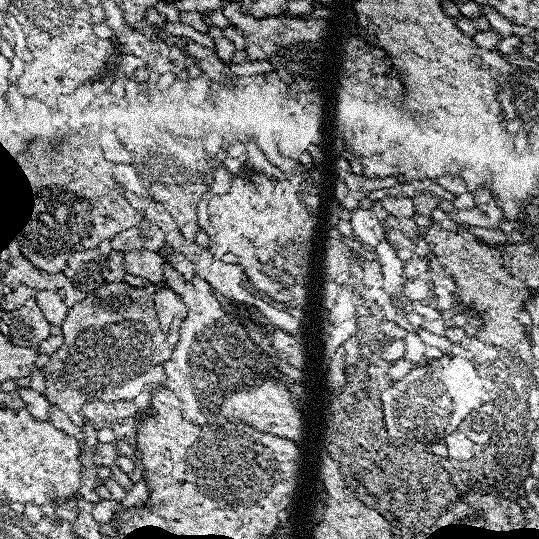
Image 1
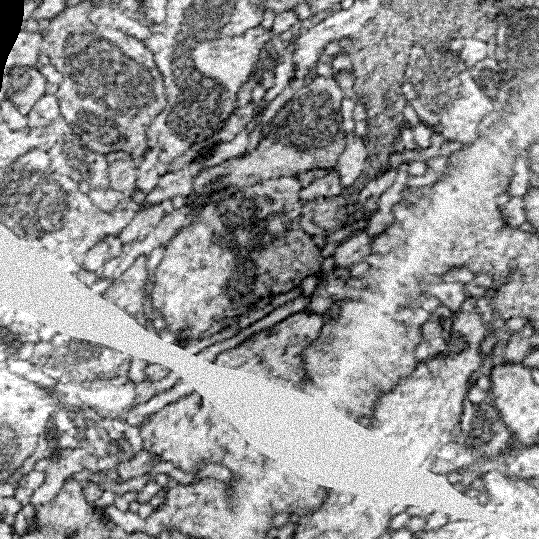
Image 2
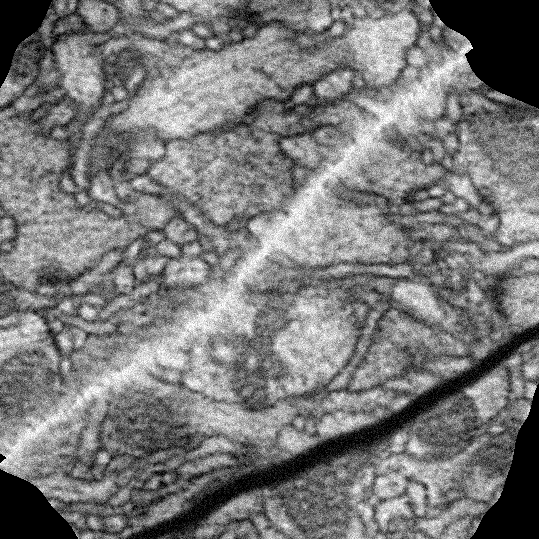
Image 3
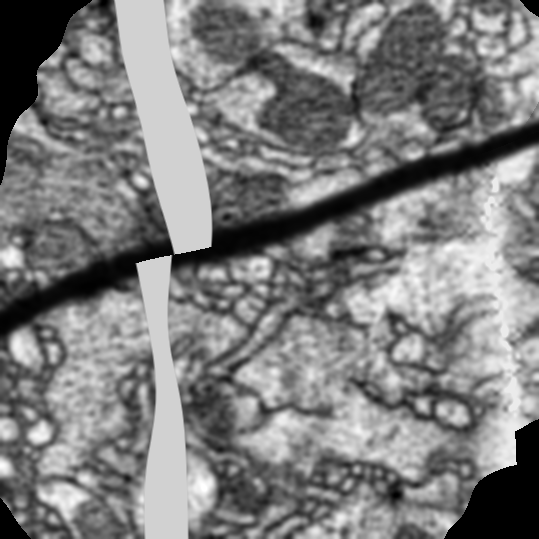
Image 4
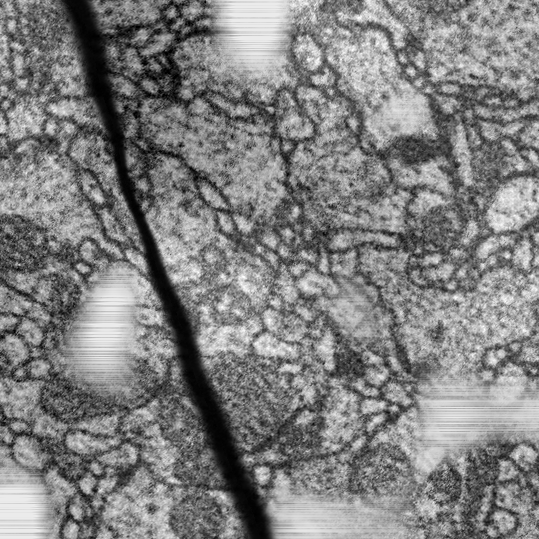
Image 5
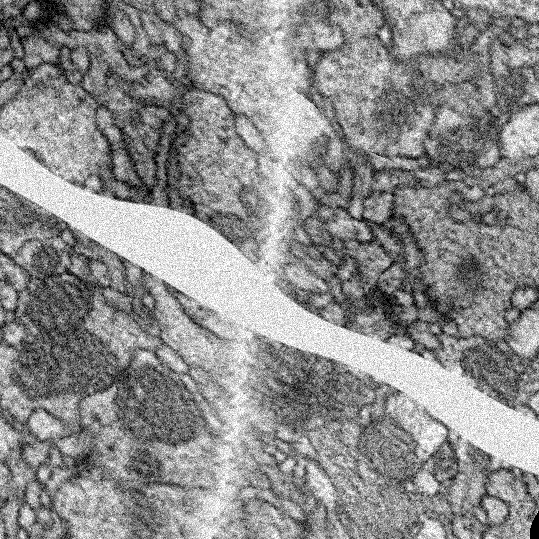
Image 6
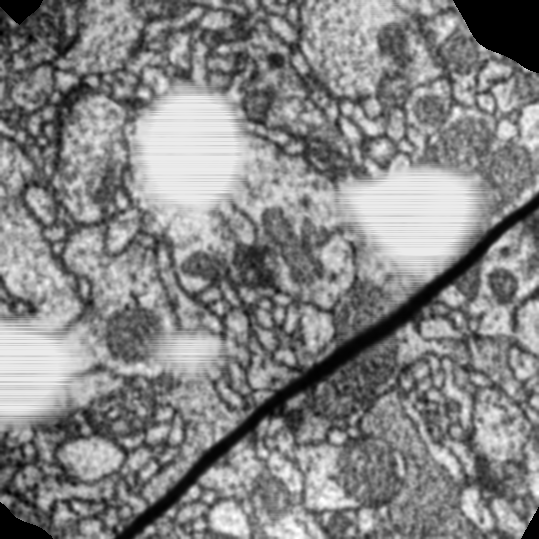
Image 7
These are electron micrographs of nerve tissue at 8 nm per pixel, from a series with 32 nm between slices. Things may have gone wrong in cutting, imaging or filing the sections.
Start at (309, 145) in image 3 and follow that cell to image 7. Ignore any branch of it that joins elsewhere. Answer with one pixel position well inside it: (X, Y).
(123, 230)

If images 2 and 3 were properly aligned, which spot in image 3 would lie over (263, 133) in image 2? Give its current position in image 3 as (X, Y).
(186, 438)

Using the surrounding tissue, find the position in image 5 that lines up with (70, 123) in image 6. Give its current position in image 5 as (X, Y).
(55, 190)

